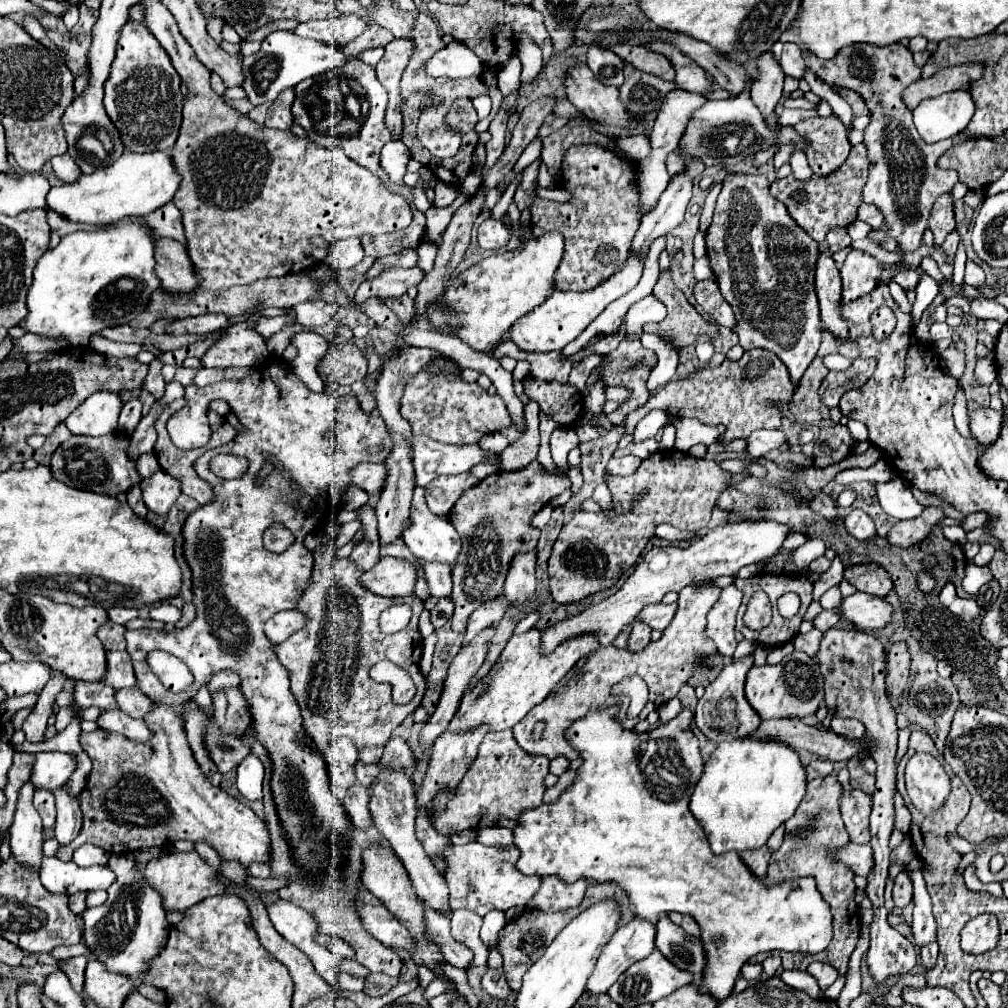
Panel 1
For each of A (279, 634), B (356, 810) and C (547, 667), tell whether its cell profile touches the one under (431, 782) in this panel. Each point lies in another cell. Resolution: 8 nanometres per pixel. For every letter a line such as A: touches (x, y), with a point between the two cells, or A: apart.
A: apart
B: apart
C: touches (471, 728)

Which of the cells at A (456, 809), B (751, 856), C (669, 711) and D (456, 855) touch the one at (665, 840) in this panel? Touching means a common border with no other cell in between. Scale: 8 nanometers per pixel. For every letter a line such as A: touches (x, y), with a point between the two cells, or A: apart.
A: touches (528, 809)
B: touches (748, 867)
C: touches (671, 718)
D: touches (518, 869)

